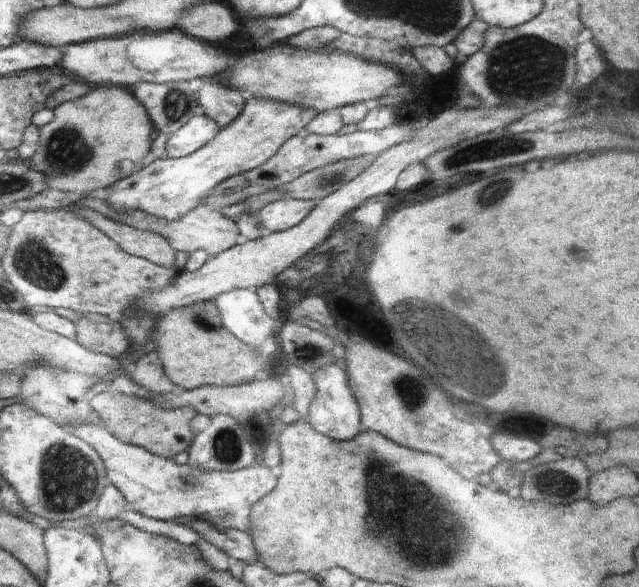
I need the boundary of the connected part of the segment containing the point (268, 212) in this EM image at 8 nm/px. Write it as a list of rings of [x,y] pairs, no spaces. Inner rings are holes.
[[[290,196],[261,208],[259,219],[269,232],[283,231],[304,220],[315,205],[314,201]]]

